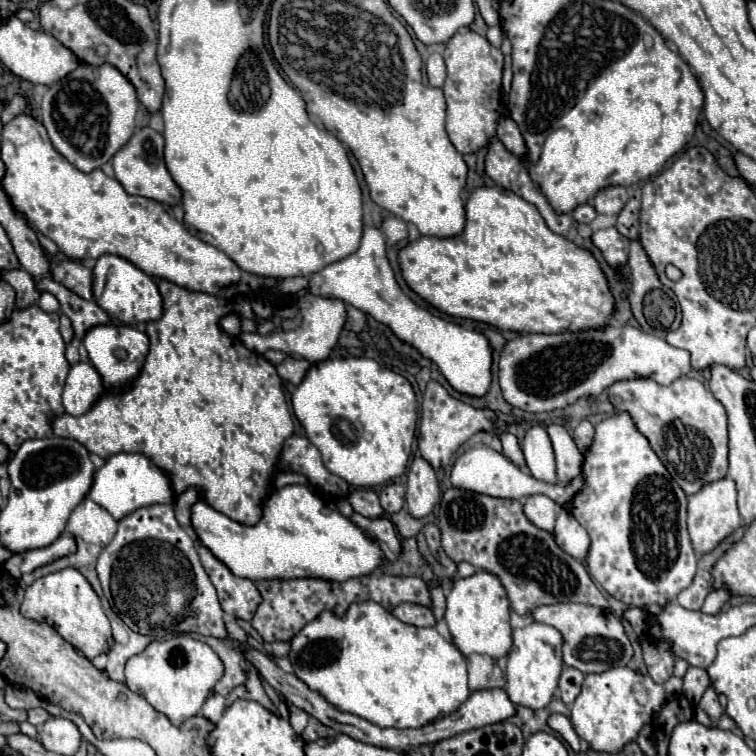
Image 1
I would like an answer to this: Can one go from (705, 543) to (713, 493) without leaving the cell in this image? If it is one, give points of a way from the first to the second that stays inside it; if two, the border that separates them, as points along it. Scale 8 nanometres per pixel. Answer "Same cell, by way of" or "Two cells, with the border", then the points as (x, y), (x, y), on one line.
Same cell, by way of (706, 528)

